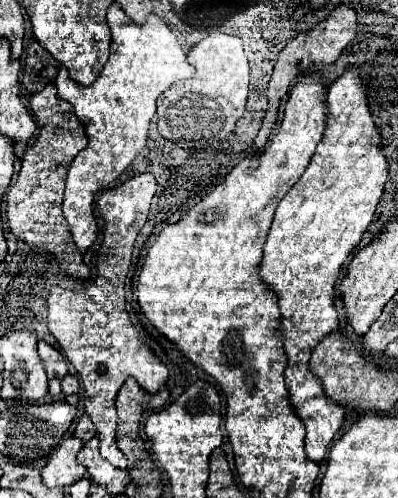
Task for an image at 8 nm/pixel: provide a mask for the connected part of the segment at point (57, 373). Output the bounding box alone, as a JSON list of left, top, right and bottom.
[38,341,68,379]

